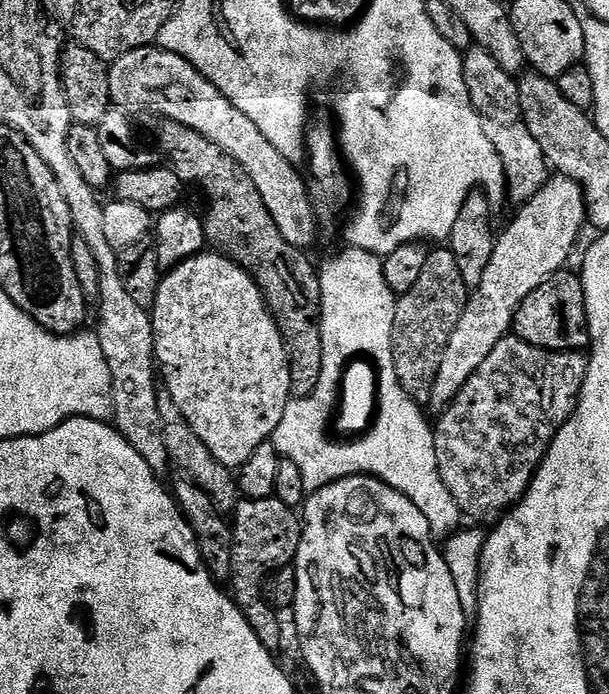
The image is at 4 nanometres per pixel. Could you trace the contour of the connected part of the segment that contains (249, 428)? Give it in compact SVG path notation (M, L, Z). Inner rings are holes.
M205 250L198 256L191 256L189 260L182 262L177 268L171 269L161 279L158 286L158 298L150 310L150 315L154 330L156 362L159 375L162 377L163 387L170 394L170 398L174 398L174 406L178 406L178 410L182 410L182 418L186 418L186 422L190 422L190 430L194 430L194 434L198 434L198 438L202 438L206 450L210 450L210 454L214 454L214 458L218 458L218 462L222 462L227 468L239 470L246 462L246 458L250 458L250 454L254 454L254 450L258 450L258 446L271 441L274 430L278 430L278 422L282 422L282 414L286 414L289 400L293 399L290 390L290 366L288 365L288 355L284 349L284 339L258 290L258 286L253 282L252 275L239 268L232 260L221 256L220 253Z

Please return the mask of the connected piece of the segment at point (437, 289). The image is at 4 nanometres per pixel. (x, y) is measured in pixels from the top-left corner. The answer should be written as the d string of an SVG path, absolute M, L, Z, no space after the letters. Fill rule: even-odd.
M436 246L429 251L418 282L397 299L392 323L392 357L398 382L412 400L431 401L442 354L450 342L450 334L454 334L454 326L458 326L458 318L462 318L462 310L468 305L469 295L470 289L462 282L454 254L447 246Z

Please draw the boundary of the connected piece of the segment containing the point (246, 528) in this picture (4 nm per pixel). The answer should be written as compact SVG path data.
M275 496L261 500L241 499L230 516L232 530L232 575L230 595L236 605L251 610L256 595L264 588L264 579L289 567L295 561L300 545L302 520L297 509Z

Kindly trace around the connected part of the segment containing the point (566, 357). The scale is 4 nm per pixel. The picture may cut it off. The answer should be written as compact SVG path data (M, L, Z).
M514 334L503 336L490 350L490 358L439 413L440 421L434 424L438 470L469 521L495 525L523 498L552 439L574 414L588 361L584 352L551 352L530 346Z

